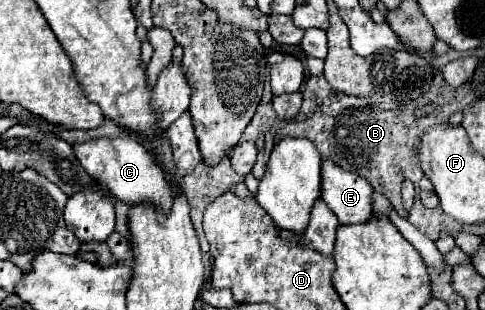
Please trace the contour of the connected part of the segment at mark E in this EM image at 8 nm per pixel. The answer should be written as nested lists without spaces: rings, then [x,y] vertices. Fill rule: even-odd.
[[[329,160],[321,166],[321,196],[343,226],[365,224],[373,216],[371,184]]]

